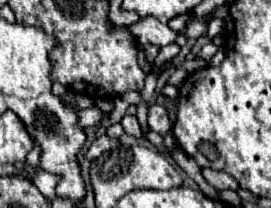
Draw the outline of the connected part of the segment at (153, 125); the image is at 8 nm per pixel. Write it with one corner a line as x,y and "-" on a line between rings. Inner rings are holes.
152,105
148,109
147,122
151,130
162,136
172,132
173,124
162,105

